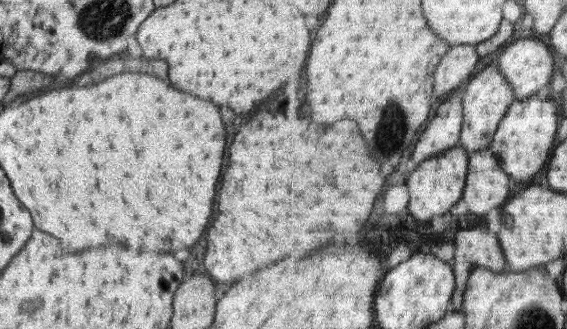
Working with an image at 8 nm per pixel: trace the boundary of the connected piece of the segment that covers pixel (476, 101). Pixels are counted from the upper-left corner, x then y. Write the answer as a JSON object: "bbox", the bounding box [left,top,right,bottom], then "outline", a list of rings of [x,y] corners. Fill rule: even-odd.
{"bbox":[462,65,517,153],"outline":[[[491,65],[477,74],[471,82],[467,83],[464,93],[466,120],[462,145],[471,153],[491,149],[496,133],[517,100],[516,88],[501,72],[499,66]]]}

